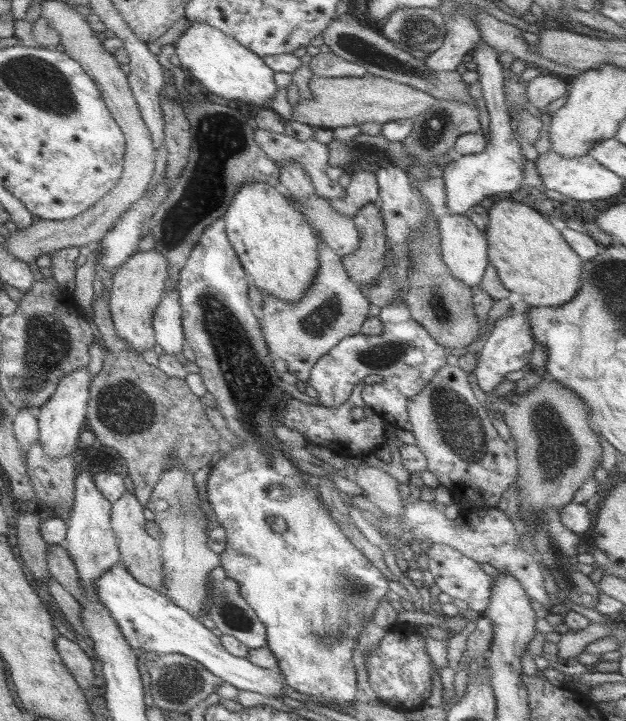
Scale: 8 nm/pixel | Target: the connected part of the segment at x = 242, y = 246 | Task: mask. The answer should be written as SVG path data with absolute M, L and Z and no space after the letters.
M249 182L237 191L223 216L229 243L245 273L262 294L293 302L311 287L319 269L319 240L302 212L295 209L279 187Z

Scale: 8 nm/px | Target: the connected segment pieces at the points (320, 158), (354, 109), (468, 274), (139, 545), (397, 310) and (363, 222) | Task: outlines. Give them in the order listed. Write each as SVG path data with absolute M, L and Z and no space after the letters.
M258 129L253 132L253 139L256 144L277 164L285 165L290 161L299 162L307 175L312 179L315 193L322 198L336 200L345 196L345 188L338 181L327 177L325 170L329 167L329 146L311 138L304 141L296 139L291 133L277 133L266 129Z
M366 73L359 78L323 78L313 76L309 83L310 100L299 99L293 108L292 121L297 120L311 127L335 129L346 126L360 126L367 122L386 124L404 118L414 119L438 104L438 100L416 90L412 86L388 81Z
M446 213L439 218L438 230L441 237L441 257L457 281L472 288L479 286L481 278L489 265L487 255L487 238L480 223L474 223L469 214Z
M125 491L122 497L111 505L110 526L116 535L117 545L121 552L122 565L128 573L144 586L152 587L163 593L164 568L162 567L161 546L158 540L146 531L145 506L136 500L132 492Z
M405 298L383 306L377 317L383 324L383 333L380 336L358 333L343 338L313 364L309 383L317 392L318 405L332 408L346 402L354 386L363 378L369 374L377 374L383 381L365 386L361 394L365 405L392 427L410 431L408 401L435 377L438 370L448 366L448 350L440 346L435 338L411 317Z
M368 203L361 206L353 216L354 226L360 234L357 251L343 257L343 265L346 274L362 288L367 286L376 286L377 278L382 274L386 265L387 238L384 236L383 218L378 204Z

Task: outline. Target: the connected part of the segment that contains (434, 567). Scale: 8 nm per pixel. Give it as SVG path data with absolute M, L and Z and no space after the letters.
M432 544L427 551L427 558L428 570L441 592L448 594L450 598L458 598L458 600L466 602L472 610L480 613L485 610L491 595L493 580L480 568L478 563L467 558L467 556L462 556L452 547L442 544Z

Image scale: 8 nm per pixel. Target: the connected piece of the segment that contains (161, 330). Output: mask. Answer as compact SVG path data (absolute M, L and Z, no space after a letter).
M177 286L163 292L153 316L155 341L164 353L176 356L186 344L181 323L181 306Z

